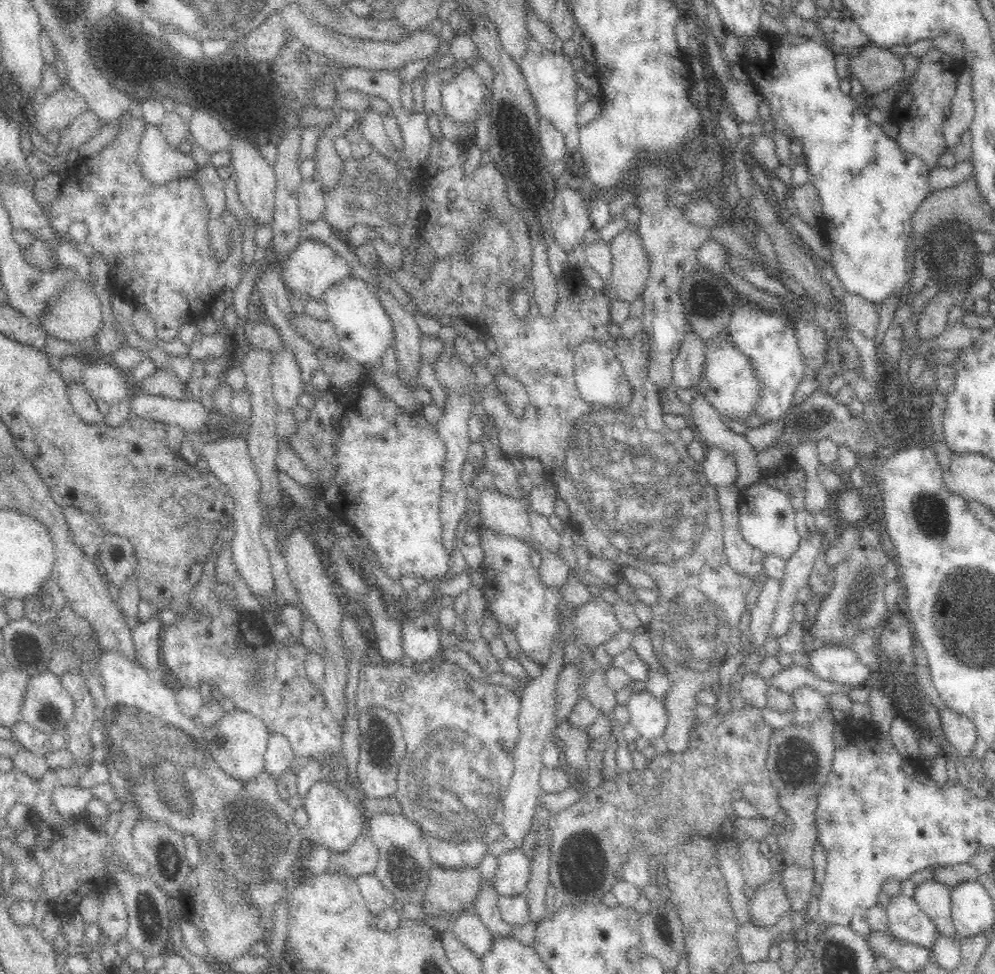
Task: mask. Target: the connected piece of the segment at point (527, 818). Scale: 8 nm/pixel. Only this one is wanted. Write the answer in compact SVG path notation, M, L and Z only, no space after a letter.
M556 647L551 648L551 657L542 668L542 674L534 681L520 690L521 709L518 716L520 736L513 750L514 772L503 800L504 805L504 835L512 841L514 849L523 850L523 844L527 834L531 832L533 824L534 808L542 794L539 785L539 775L543 769L541 763L543 748L546 738L550 734L550 728L554 726L554 690L558 674L564 668L562 665L562 651Z

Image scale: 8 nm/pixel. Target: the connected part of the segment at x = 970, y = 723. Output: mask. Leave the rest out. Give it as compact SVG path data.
M949 706L938 709L942 729L948 742L967 760L977 742L977 728L973 718L952 710Z

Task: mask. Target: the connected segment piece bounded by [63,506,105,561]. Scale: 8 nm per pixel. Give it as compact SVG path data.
M74 506L63 507L63 513L74 544L92 561L105 538L105 533L97 525L96 518Z

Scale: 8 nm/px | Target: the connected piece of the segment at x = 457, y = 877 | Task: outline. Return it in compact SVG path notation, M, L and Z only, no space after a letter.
M430 867L428 887L420 904L428 917L444 917L474 909L481 883L479 867L444 868Z

